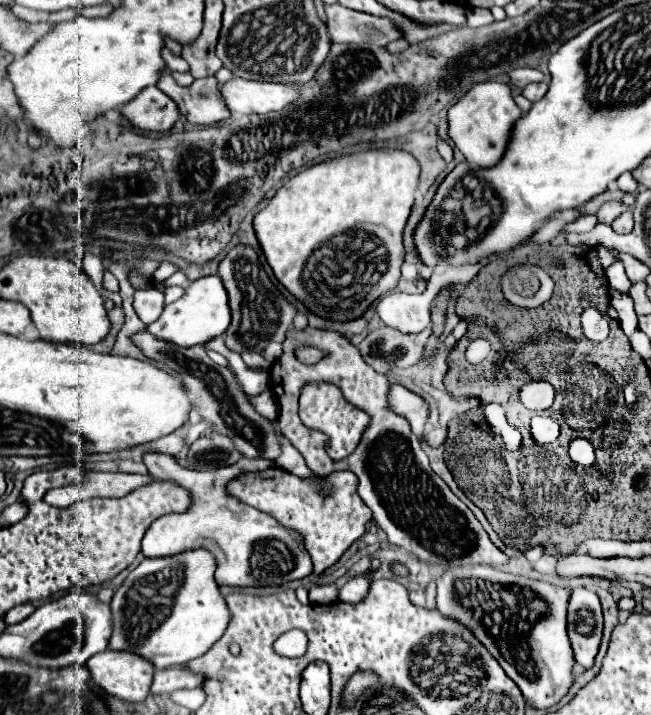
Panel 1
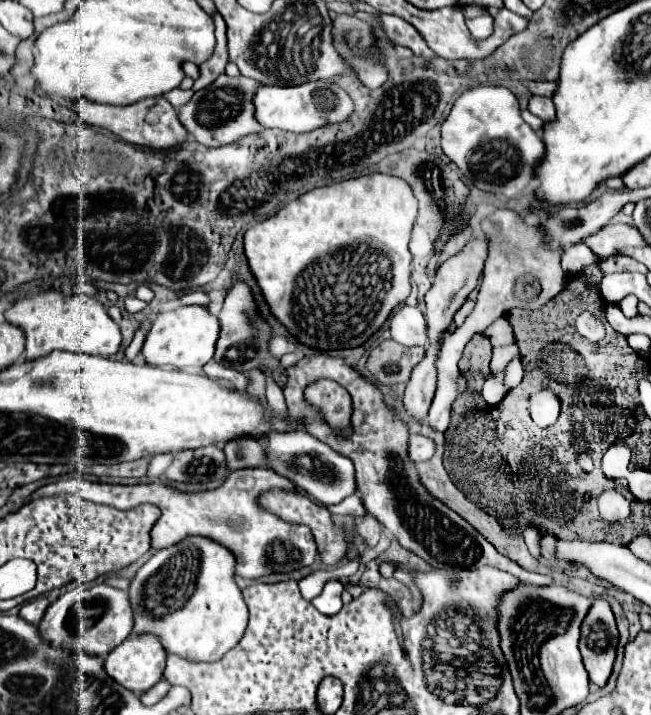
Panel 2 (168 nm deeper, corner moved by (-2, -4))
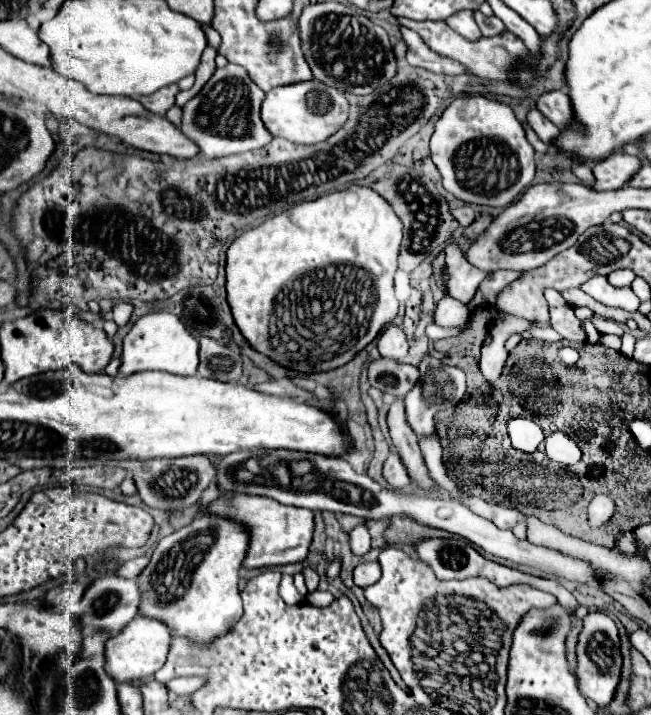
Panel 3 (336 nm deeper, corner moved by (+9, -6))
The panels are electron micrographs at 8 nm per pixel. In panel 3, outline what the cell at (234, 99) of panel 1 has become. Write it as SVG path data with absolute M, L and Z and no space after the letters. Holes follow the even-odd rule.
M318 80L288 84L272 88L262 102L262 120L264 126L280 138L298 144L318 144L336 134L348 120L348 100L344 92L328 88Z

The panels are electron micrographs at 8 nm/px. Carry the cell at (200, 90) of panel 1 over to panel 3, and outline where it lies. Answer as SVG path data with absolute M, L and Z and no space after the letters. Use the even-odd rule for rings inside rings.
M226 64L224 68L218 68L200 94L182 108L184 116L180 130L200 146L206 158L222 158L264 148L274 138L260 118L264 96L266 94L250 80L242 66Z

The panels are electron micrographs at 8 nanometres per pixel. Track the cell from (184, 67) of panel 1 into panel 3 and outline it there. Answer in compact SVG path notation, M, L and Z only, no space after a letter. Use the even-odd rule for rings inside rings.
M170 84L170 86L164 86L160 88L158 92L150 94L150 96L140 96L138 100L142 102L142 106L158 116L166 116L166 112L174 106L174 98L178 94L178 86L176 84Z

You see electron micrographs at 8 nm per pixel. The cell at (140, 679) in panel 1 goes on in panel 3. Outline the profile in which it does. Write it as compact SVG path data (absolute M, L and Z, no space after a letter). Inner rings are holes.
M138 614L132 622L128 622L128 626L124 626L124 630L120 630L118 636L108 640L106 646L108 672L116 682L132 682L132 680L148 678L164 666L170 650L170 642L172 642L170 628L162 620L146 618Z

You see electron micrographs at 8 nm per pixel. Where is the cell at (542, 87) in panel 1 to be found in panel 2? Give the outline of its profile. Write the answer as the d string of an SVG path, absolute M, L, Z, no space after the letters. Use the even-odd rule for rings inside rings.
M531 96L529 112L539 116L541 120L553 120L553 116L555 116L553 100L549 96Z

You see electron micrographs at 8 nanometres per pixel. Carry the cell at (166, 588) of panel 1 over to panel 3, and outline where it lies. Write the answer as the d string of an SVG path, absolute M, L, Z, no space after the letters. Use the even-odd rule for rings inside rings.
M220 514L196 516L192 524L162 538L152 554L150 564L138 576L140 590L142 590L140 614L150 618L160 618L162 622L168 622L168 626L172 628L172 636L186 636L204 646L212 642L212 638L226 634L236 624L236 620L240 620L242 614L238 572L242 568L242 560L246 558L248 544L250 544L248 528L242 522L230 520Z

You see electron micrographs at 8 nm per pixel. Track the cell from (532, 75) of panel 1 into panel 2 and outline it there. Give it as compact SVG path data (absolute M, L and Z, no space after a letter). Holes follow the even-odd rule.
M525 82L525 86L527 86L527 90L531 92L531 94L541 94L541 96L553 96L553 92L555 92L555 88L557 88L557 84L555 82Z

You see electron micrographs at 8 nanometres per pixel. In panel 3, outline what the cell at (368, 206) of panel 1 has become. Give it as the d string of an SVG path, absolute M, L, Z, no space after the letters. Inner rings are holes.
M354 184L348 190L332 192L318 200L292 206L286 212L260 224L258 228L246 230L242 236L238 236L230 244L230 248L226 252L226 256L228 256L228 260L226 260L226 294L228 296L226 298L228 298L230 310L232 310L232 318L238 326L238 330L242 332L242 336L248 340L248 344L256 352L268 356L278 366L284 366L298 374L314 374L314 372L328 372L328 370L340 368L340 366L348 364L360 350L364 350L378 336L378 332L386 324L390 324L398 314L398 300L394 296L394 272L396 272L396 258L398 258L400 242L402 242L400 218L396 218L396 214L392 214L392 206L388 202L384 202L384 198L380 198L380 194L376 194L374 190L368 190L366 186Z

